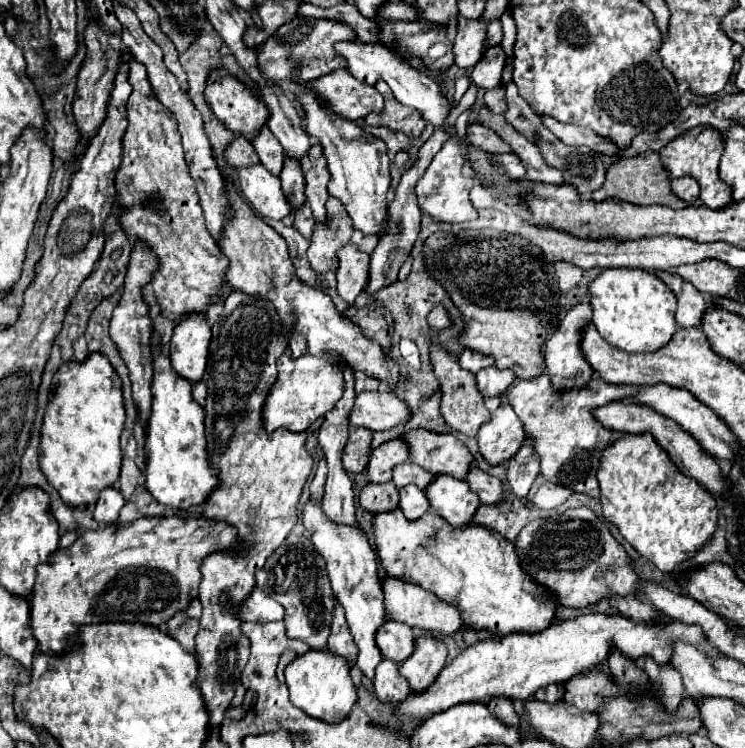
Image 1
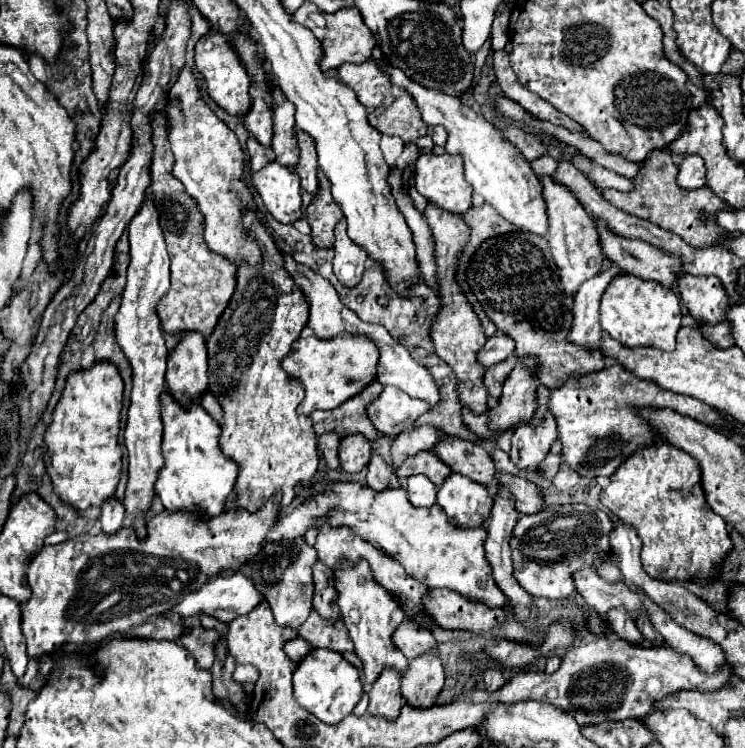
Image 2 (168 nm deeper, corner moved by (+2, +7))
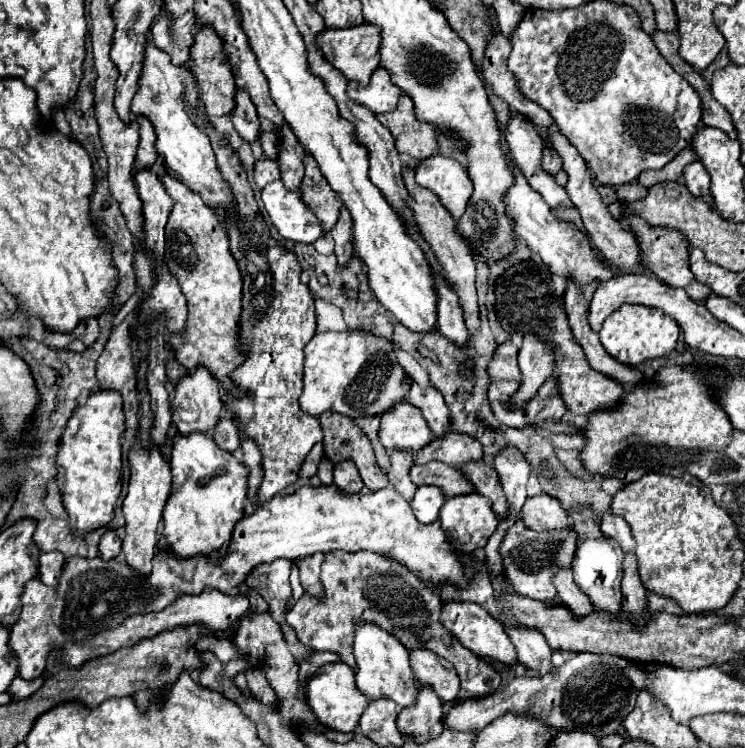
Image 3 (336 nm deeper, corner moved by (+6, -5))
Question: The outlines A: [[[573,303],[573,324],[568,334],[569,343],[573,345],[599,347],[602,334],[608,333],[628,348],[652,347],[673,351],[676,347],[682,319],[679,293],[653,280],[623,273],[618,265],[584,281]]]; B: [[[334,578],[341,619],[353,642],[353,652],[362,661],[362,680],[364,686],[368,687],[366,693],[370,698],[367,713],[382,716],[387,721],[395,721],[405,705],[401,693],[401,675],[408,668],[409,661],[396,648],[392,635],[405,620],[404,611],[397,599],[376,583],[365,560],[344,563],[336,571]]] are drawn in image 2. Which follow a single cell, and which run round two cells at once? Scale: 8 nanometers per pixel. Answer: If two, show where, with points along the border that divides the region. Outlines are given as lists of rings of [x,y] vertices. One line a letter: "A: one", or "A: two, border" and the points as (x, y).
A: two, border (623, 273), (620, 273), (601, 295), (599, 324), (603, 332)
B: two, border (401, 674), (394, 668), (387, 666), (367, 686)

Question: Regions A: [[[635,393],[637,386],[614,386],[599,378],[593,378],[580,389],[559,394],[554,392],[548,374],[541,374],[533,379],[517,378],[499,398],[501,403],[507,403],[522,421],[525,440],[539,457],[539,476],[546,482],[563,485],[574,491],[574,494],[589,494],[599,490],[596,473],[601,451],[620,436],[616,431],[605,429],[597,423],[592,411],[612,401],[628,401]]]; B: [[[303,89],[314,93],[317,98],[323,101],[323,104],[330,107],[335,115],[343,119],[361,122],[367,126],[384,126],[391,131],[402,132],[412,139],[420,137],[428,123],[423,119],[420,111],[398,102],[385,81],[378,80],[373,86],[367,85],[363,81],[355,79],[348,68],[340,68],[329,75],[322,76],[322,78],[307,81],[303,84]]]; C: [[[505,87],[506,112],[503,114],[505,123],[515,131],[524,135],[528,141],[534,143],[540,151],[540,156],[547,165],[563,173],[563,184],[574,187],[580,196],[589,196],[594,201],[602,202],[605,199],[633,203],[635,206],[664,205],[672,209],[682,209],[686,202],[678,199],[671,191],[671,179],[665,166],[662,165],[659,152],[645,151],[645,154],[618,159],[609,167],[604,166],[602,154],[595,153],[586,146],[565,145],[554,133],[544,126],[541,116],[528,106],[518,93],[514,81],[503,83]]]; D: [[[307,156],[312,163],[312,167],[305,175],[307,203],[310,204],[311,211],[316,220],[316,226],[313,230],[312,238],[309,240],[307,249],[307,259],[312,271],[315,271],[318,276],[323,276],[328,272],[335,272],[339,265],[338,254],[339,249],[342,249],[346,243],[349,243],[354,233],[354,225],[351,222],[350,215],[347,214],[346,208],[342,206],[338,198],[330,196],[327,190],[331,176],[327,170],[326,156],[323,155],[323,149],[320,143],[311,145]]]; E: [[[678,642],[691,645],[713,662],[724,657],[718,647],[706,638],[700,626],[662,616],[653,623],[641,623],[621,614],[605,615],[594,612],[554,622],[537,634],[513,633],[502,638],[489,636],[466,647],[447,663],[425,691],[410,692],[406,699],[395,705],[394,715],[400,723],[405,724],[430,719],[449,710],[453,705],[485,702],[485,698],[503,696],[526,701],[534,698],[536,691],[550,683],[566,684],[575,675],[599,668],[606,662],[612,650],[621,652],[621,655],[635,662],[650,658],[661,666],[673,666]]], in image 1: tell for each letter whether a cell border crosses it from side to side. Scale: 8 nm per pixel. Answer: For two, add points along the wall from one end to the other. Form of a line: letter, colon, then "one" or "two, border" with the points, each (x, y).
A: one
B: two, border (373, 85), (383, 99), (382, 108), (377, 112), (370, 112), (360, 121)
C: two, border (607, 168), (604, 182), (588, 195)
D: two, border (331, 196), (324, 204), (327, 217), (325, 222), (316, 224)
E: one

